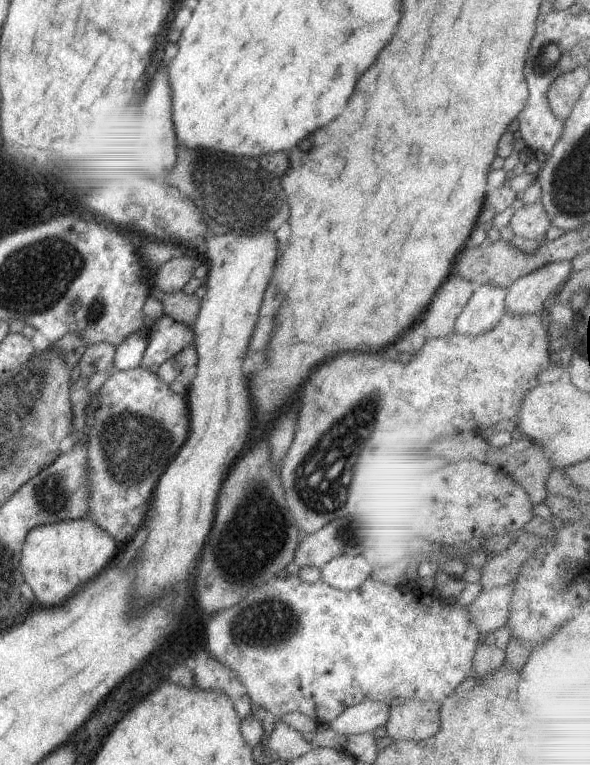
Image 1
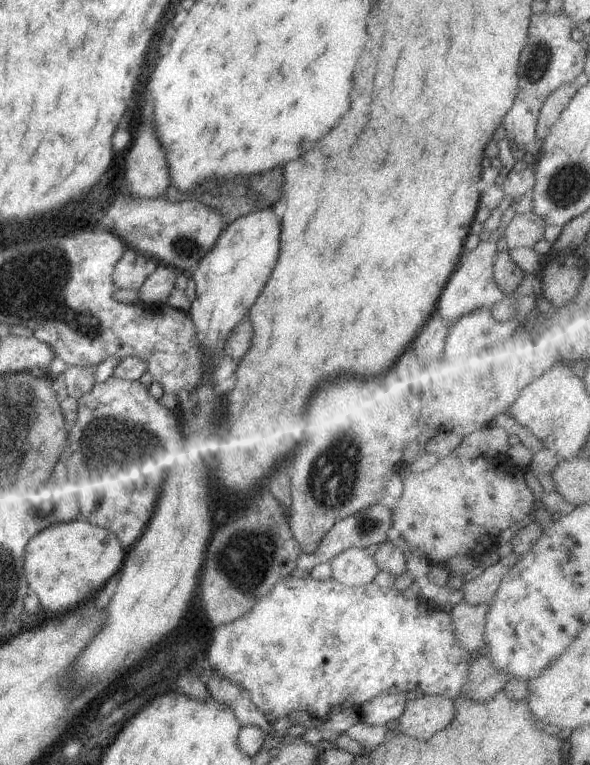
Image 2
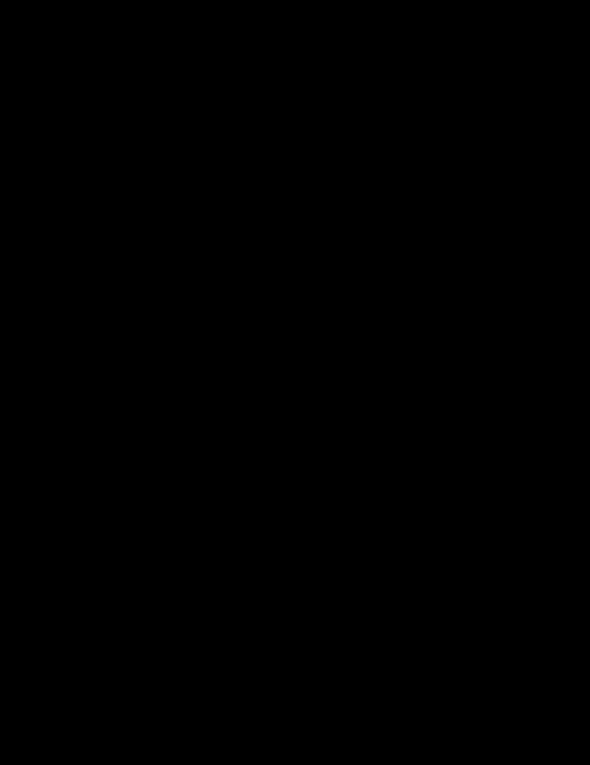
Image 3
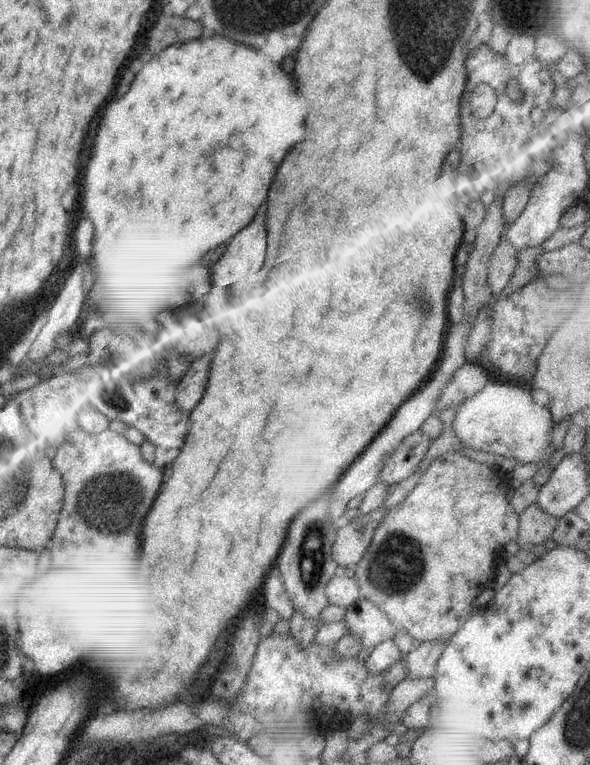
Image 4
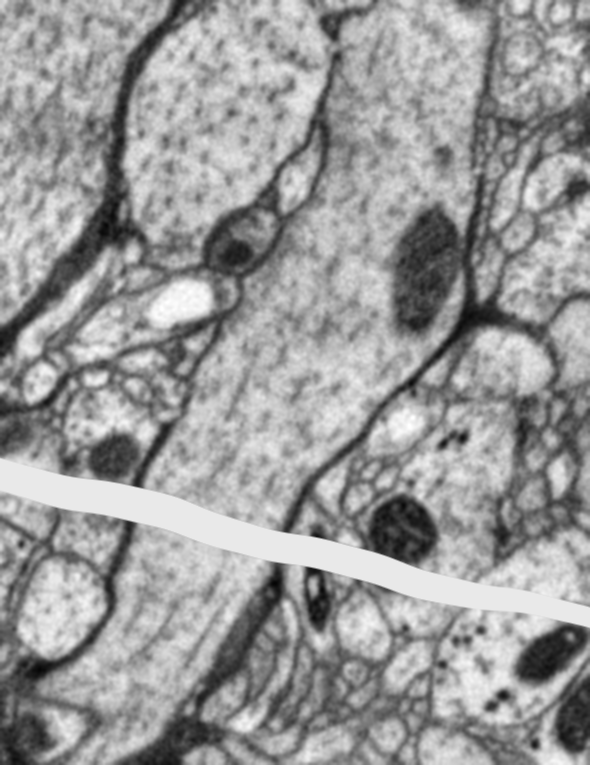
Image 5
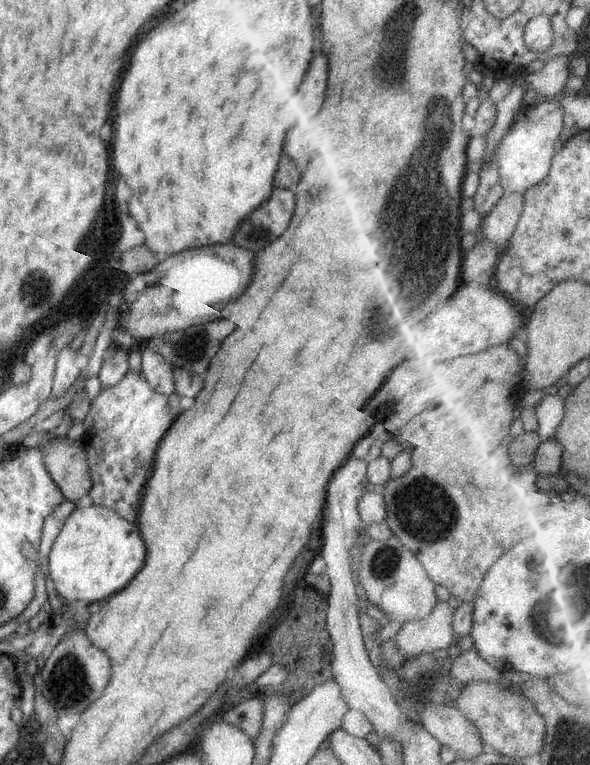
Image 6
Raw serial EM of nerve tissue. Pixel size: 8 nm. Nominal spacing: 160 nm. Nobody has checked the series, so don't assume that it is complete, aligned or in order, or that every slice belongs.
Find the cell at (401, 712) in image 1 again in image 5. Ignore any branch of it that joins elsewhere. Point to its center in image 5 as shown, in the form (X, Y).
(453, 762)

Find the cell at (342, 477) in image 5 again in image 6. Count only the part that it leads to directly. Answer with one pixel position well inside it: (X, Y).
(363, 689)

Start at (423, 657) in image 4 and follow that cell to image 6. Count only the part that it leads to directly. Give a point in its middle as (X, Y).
(420, 638)

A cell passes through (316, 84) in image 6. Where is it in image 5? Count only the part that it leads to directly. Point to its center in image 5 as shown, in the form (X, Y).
(293, 186)

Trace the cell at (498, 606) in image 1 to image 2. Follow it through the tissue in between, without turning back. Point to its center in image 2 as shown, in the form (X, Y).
(469, 621)

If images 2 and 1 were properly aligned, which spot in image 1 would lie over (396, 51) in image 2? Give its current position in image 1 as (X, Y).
(402, 49)

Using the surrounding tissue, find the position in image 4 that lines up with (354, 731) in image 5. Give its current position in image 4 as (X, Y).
(356, 742)

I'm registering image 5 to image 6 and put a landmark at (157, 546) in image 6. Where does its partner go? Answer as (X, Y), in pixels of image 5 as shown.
(120, 601)

